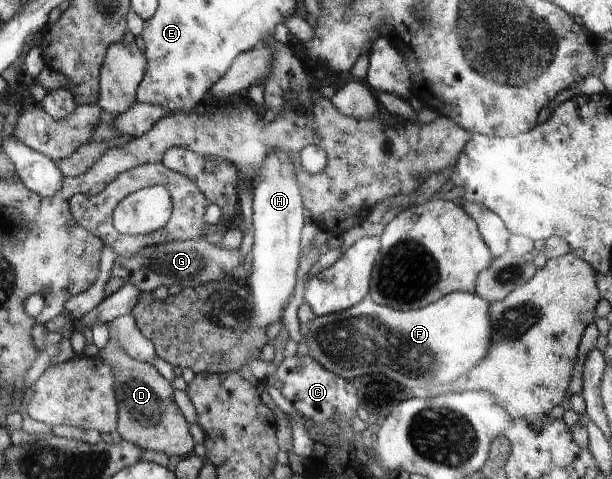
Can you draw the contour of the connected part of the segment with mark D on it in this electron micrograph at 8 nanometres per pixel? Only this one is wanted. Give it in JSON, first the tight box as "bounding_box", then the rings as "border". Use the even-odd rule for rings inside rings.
{"bounding_box":[98,339,194,457],"border":[[[109,339],[108,345],[98,354],[103,361],[112,365],[114,373],[114,393],[116,393],[116,405],[118,405],[117,431],[124,441],[130,441],[140,449],[153,449],[162,451],[169,457],[188,456],[192,453],[194,439],[190,435],[190,427],[186,418],[178,407],[174,409],[172,399],[172,385],[158,375],[152,364],[142,363],[128,357],[120,343]]]}

